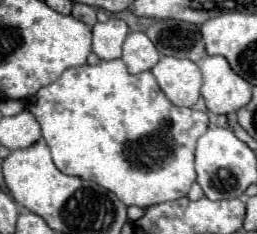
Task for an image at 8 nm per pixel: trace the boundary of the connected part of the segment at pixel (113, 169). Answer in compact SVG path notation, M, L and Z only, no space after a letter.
M101 60L97 66L83 64L69 68L59 76L59 80L43 86L35 96L31 96L25 102L25 108L31 110L41 124L43 140L51 148L53 162L63 174L97 182L99 186L115 192L125 206L141 208L187 196L197 178L193 168L195 144L197 138L211 128L210 123L219 128L229 128L235 134L226 122L228 115L223 118L223 115L217 115L208 108L205 113L171 104L149 70L129 74L123 60Z

